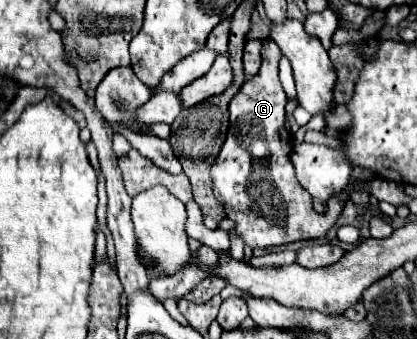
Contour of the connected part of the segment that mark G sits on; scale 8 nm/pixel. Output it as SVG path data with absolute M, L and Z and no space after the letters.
M263 41L260 71L252 79L246 79L230 101L230 129L218 159L210 167L214 195L224 205L226 217L234 221L236 235L250 249L268 249L300 239L324 237L344 207L340 195L336 194L327 204L328 213L316 213L310 193L296 181L290 161L294 141L284 125L286 93L280 85L280 57L282 53L274 41Z

